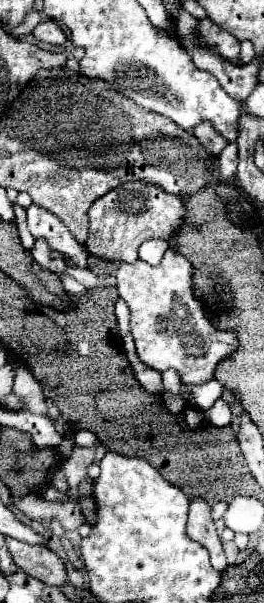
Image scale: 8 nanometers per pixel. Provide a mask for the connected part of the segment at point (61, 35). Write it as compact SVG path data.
M45 20L41 22L39 26L35 26L33 30L33 36L41 42L47 42L47 44L53 44L53 46L65 46L69 42L65 30L55 22L55 20Z

